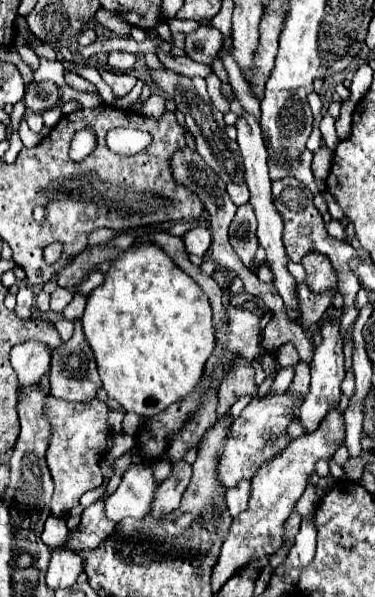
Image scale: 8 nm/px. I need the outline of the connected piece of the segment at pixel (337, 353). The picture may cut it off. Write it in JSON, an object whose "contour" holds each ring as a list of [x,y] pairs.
{"contour":[[[328,318],[326,322],[320,324],[320,334],[322,334],[322,342],[314,352],[312,364],[310,364],[310,372],[312,372],[312,382],[310,382],[310,390],[304,398],[304,404],[300,406],[298,418],[300,422],[306,426],[308,432],[316,430],[318,424],[322,422],[322,418],[338,406],[340,402],[340,382],[344,378],[344,354],[342,354],[342,334],[340,334],[340,322],[338,318]]]}

